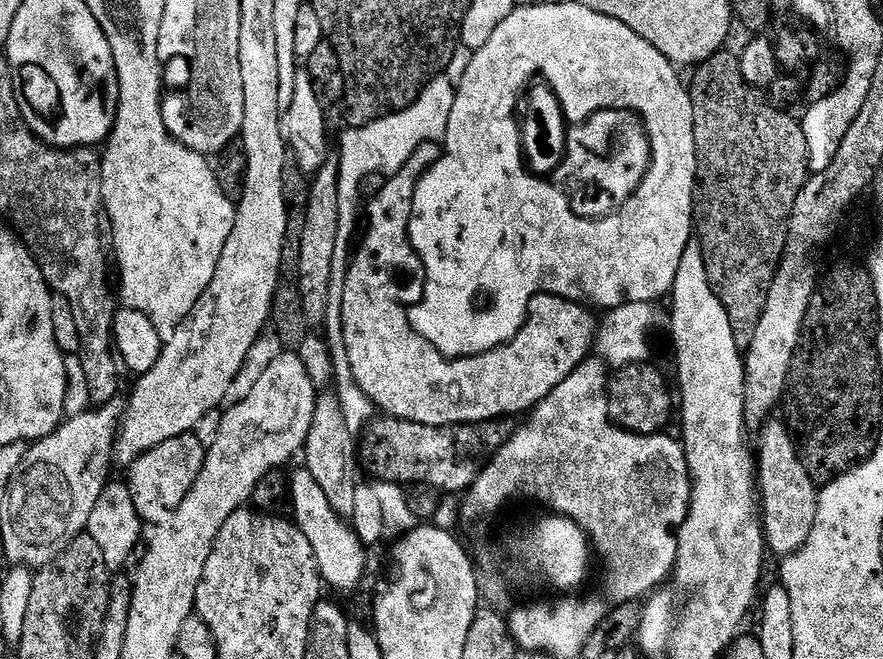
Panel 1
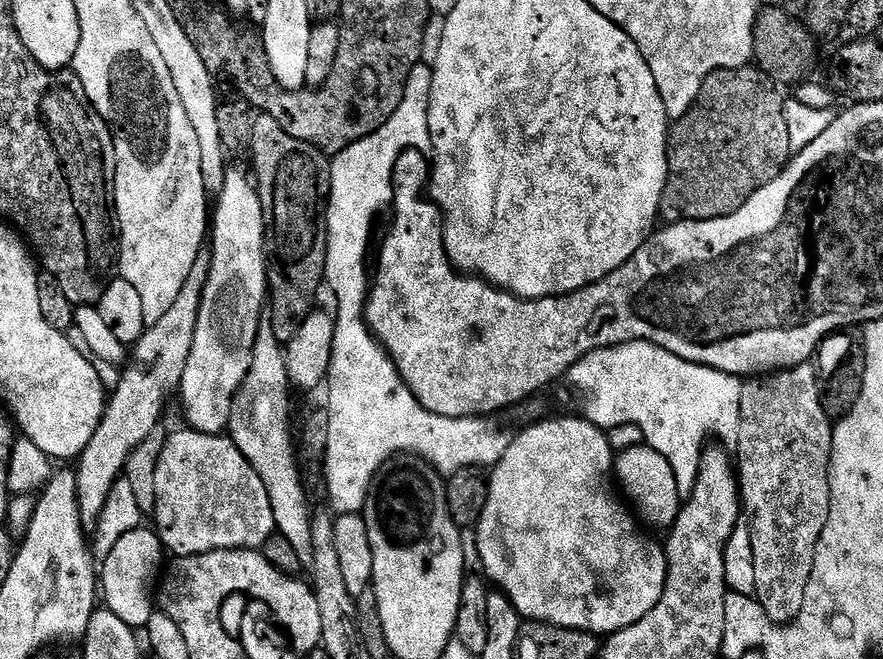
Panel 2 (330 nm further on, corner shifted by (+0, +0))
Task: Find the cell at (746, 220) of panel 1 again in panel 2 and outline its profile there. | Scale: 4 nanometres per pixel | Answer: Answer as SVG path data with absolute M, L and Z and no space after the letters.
M745 66L742 68L719 68L716 72L711 72L698 94L698 98L692 104L691 110L680 120L671 125L668 137L668 181L664 191L662 202L660 203L660 215L665 221L675 222L678 220L713 220L714 218L726 218L734 214L745 204L751 196L762 186L774 182L782 174L782 170L788 165L788 161L794 155L793 142L790 138L787 118L784 113L786 101L785 93L780 85L776 84L759 66Z

